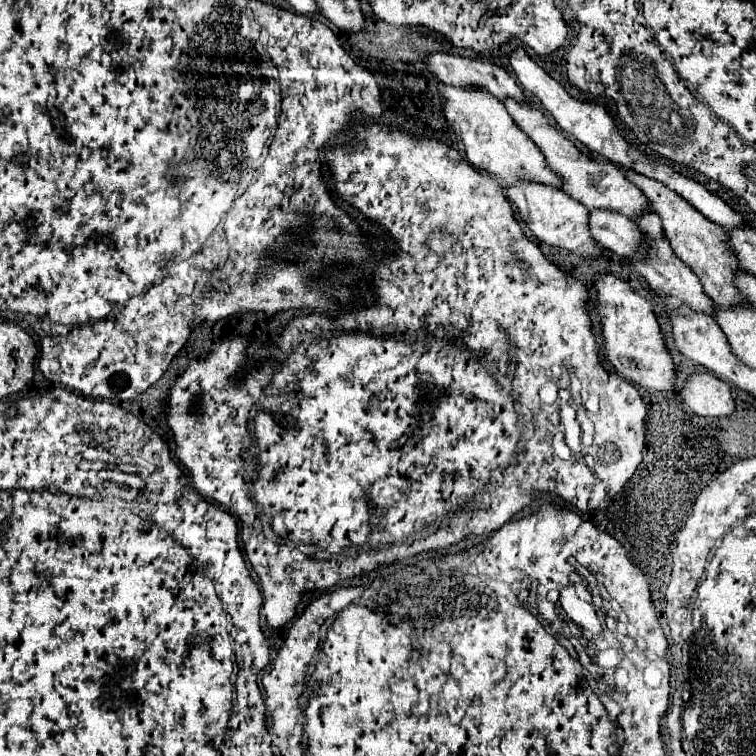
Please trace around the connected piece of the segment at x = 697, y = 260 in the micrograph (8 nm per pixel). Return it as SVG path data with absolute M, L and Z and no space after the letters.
M617 165L617 167L623 171L627 181L631 181L635 187L639 187L643 191L643 195L649 199L649 205L663 221L665 235L669 237L675 255L699 277L703 291L711 299L715 299L721 307L743 303L743 299L739 299L739 295L735 295L735 287L731 287L731 271L739 269L739 265L737 265L737 259L733 259L733 255L729 253L729 247L725 245L727 233L721 229L721 225L703 217L691 203L687 203L683 197L679 197L675 191L671 191L663 183L657 183L655 179L645 177L641 173L627 171L621 165Z

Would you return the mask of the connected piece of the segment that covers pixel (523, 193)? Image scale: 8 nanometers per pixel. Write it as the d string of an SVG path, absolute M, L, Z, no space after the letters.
M517 181L513 185L507 185L505 195L519 209L521 219L529 225L531 233L539 241L557 245L557 247L577 253L581 257L587 257L587 255L593 257L593 255L601 253L601 247L597 245L597 241L591 237L591 233L587 229L587 215L589 215L587 207L583 207L579 201L571 199L559 187L551 187L551 185L537 183L537 181Z

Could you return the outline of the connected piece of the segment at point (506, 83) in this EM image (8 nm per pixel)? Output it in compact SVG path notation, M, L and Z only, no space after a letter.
M433 51L425 55L425 65L443 83L451 83L459 87L481 85L489 89L499 101L503 101L505 97L513 97L517 101L525 99L515 79L503 67L493 65L489 61L451 55L445 51Z

